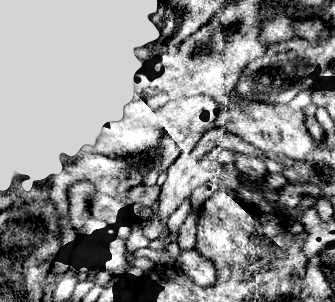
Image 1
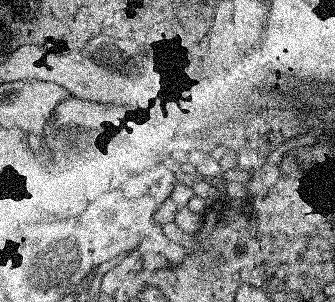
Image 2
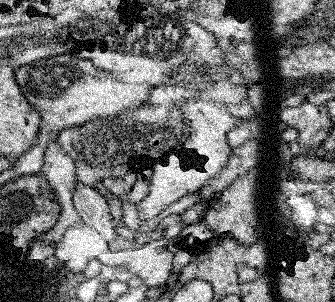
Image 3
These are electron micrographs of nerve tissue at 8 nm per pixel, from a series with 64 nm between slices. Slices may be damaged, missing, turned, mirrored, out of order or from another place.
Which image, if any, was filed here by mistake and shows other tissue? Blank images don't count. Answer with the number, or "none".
none

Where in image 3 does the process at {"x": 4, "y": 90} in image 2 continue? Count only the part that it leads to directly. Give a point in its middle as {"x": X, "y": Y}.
{"x": 65, "y": 91}

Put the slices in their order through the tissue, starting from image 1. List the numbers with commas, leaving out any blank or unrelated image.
1, 3, 2

